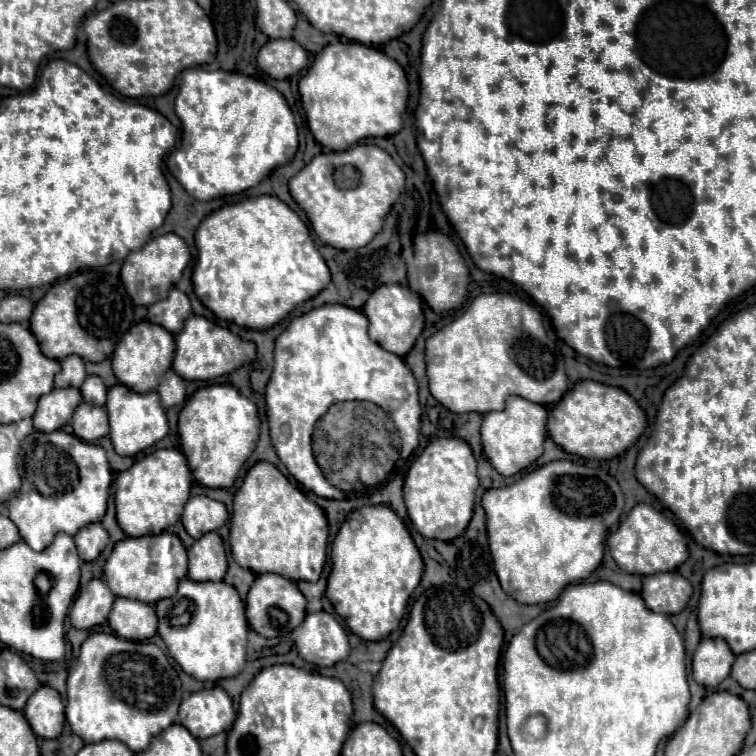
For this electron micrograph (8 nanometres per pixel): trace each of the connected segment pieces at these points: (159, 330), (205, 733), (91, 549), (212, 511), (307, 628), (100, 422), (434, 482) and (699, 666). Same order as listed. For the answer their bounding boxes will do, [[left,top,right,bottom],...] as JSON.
[[112,320,175,392],[176,686,236,738],[74,522,108,562],[182,496,228,540],[292,612,350,666],[72,402,108,442],[404,438,478,542],[692,638,736,688]]

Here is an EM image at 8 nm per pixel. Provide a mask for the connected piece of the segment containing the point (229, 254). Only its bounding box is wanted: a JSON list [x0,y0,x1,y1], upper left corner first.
[192,194,330,330]

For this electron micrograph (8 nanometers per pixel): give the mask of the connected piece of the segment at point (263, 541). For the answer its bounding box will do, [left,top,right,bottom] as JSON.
[230,464,328,582]

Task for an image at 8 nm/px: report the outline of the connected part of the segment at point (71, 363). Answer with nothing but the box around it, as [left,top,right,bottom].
[54,356,86,388]

